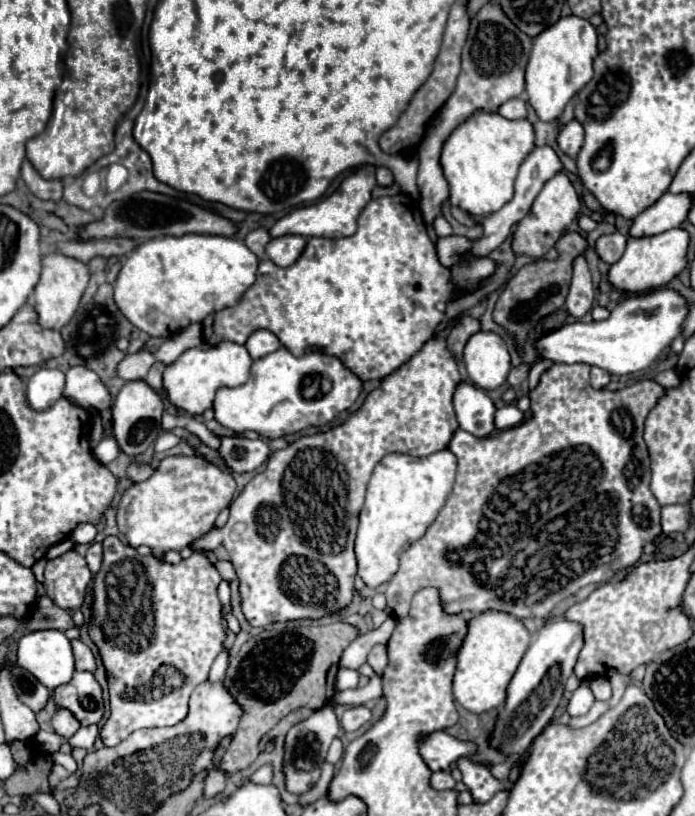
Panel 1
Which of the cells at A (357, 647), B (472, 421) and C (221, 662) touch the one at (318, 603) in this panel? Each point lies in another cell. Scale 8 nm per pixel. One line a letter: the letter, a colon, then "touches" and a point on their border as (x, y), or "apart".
A: apart
B: touches (453, 406)
C: apart

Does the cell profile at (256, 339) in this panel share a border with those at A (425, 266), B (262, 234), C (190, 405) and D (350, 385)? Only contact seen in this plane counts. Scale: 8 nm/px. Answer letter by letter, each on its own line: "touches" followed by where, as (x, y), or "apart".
A: touches (269, 331)
B: apart
C: touches (248, 352)
D: touches (268, 353)

